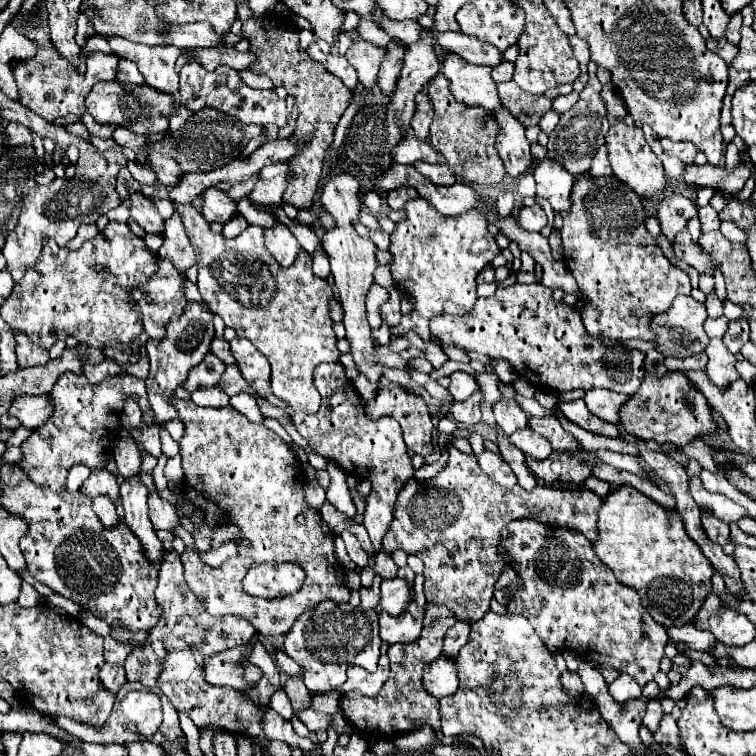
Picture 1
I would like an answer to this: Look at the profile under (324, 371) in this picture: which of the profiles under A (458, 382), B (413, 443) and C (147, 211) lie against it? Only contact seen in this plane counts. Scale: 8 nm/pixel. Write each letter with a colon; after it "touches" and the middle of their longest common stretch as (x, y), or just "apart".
A: apart
B: touches (389, 417)
C: apart

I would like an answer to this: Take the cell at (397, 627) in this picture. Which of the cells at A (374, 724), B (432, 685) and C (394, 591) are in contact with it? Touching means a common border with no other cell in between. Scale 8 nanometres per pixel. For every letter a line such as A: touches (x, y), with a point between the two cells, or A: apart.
A: touches (419, 634)
B: apart
C: touches (395, 614)

